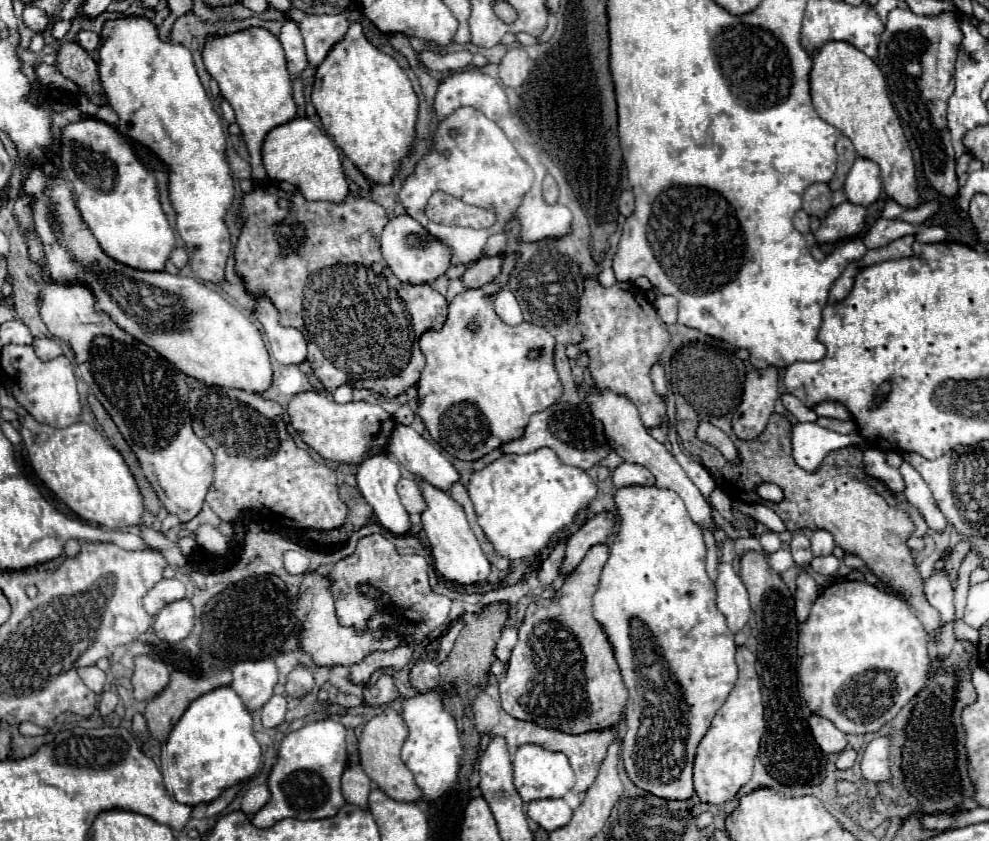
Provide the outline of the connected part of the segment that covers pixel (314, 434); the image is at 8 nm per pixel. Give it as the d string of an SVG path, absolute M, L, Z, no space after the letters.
M317 391L297 393L289 403L289 419L293 429L303 437L303 441L313 447L321 457L337 461L337 463L359 463L365 457L367 447L385 447L379 441L383 433L383 423L391 423L393 417L385 413L379 405L367 401L351 401L345 405L333 403L325 395Z

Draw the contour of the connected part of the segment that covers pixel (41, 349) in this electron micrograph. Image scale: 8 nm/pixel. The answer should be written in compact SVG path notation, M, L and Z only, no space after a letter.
M33 339L33 349L35 349L35 355L41 359L41 361L49 361L49 359L55 359L59 355L63 355L59 343L55 339Z

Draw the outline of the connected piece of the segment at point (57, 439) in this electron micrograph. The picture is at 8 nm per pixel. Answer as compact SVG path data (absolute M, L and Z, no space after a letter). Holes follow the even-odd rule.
M25 415L21 437L27 449L27 459L37 477L81 519L89 523L99 523L107 529L129 525L143 527L145 505L139 487L121 453L97 429L81 421L57 429L41 425L31 415ZM39 435L43 435L45 439L39 441Z

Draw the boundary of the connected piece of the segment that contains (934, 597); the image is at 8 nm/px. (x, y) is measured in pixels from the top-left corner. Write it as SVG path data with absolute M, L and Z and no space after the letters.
M945 569L933 571L933 575L925 581L925 597L927 601L941 613L941 625L953 621L955 607L953 607L953 589L949 585L949 575Z

